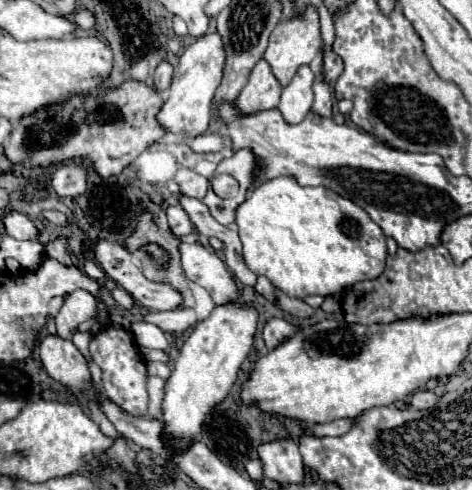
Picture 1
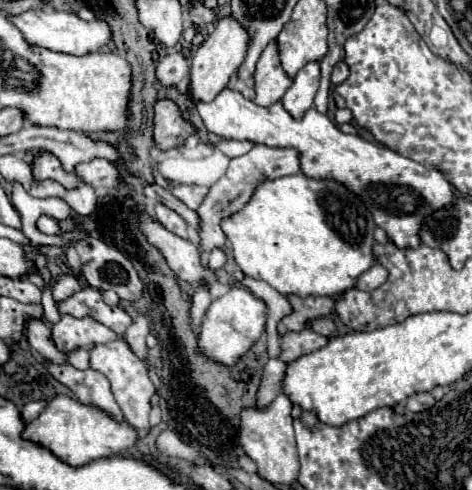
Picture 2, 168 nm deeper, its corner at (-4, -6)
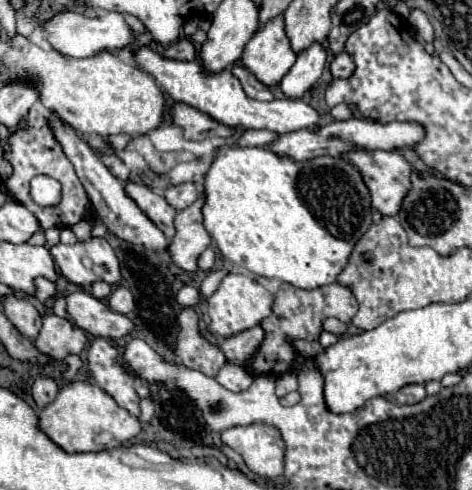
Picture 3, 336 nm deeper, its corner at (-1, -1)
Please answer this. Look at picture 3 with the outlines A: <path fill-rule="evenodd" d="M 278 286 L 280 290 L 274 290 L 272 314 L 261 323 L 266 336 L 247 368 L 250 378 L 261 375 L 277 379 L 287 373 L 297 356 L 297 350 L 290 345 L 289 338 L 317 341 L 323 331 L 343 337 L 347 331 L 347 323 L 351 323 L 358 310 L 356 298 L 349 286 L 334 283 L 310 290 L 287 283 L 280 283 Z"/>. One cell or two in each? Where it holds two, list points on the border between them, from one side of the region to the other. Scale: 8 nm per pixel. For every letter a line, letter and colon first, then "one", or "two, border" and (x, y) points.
A: two, border (346, 323), (337, 317), (328, 316), (321, 322), (323, 330)

